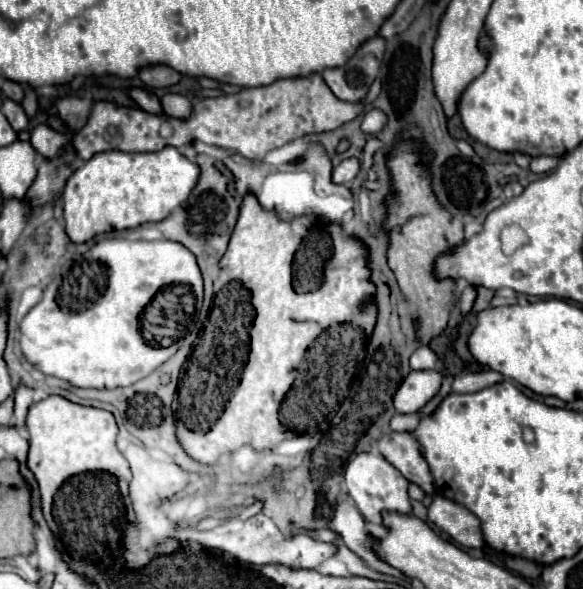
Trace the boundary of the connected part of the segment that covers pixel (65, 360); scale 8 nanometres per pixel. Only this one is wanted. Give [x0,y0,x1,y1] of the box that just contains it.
[20,239,204,389]

